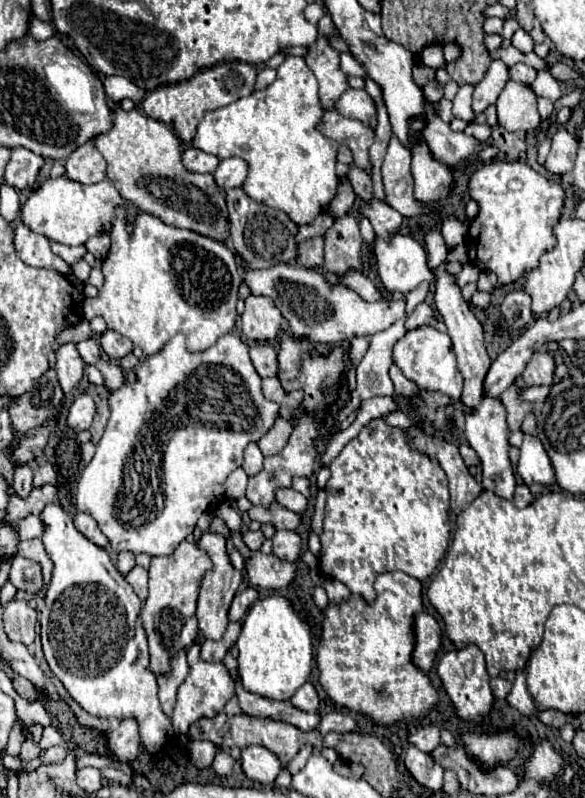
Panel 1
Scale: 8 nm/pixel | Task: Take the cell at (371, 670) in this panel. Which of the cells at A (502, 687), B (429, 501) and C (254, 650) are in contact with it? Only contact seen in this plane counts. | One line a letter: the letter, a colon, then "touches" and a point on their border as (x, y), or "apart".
A: apart
B: touches (380, 574)
C: touches (313, 653)

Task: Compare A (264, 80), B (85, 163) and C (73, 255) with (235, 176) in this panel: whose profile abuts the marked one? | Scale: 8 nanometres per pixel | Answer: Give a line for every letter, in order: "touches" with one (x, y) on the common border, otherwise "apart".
A: apart
B: apart
C: apart

